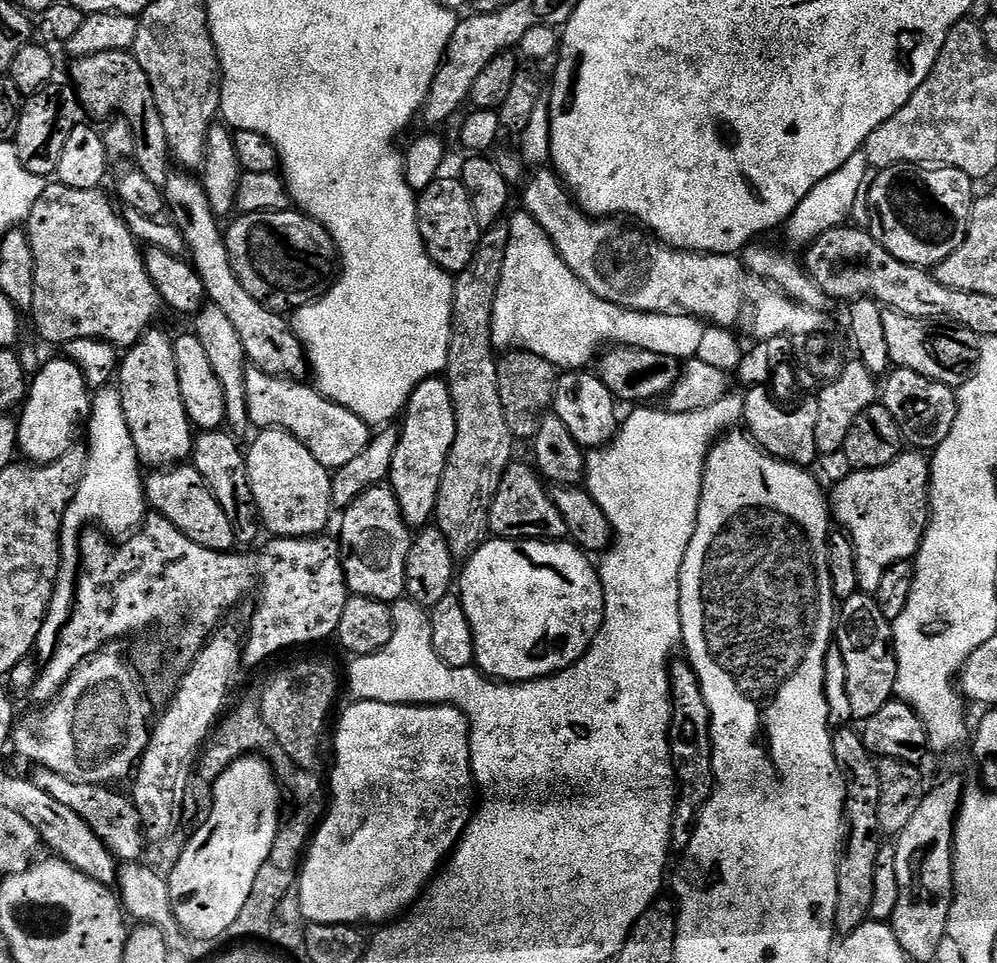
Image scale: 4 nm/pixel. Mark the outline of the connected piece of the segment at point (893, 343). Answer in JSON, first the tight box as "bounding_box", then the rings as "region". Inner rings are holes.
{"bounding_box":[882,308,981,390],"region":[[[893,308],[883,309],[882,323],[889,358],[895,367],[926,374],[926,378],[934,378],[934,382],[942,382],[953,390],[959,389],[976,373],[980,364],[981,337],[976,336],[974,330],[943,320],[914,318]]]}

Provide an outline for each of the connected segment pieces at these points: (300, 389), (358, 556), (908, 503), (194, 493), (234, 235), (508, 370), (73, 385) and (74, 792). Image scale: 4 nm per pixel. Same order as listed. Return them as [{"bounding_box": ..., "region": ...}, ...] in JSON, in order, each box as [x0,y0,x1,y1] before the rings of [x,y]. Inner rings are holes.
[{"bounding_box":[244,366,373,470],"region":[[[249,366],[244,370],[244,385],[246,386],[246,404],[248,406],[248,419],[257,429],[281,428],[286,430],[322,466],[335,470],[346,466],[353,458],[358,458],[362,450],[372,441],[373,429],[358,414],[346,410],[333,400],[327,400],[319,388],[308,382],[290,380],[287,376],[266,374],[261,368]]]},{"bounding_box":[340,482,414,605],"region":[[[385,482],[366,490],[366,494],[354,498],[352,505],[343,509],[340,520],[340,558],[344,561],[344,577],[348,583],[348,591],[353,596],[365,596],[391,605],[405,595],[406,558],[410,554],[414,536],[402,510],[398,506],[398,498],[394,494],[391,483]]]},{"bounding_box":[830,450,932,594],"region":[[[905,450],[892,464],[887,464],[881,468],[861,468],[859,470],[849,471],[849,476],[845,480],[840,480],[836,484],[836,489],[830,492],[830,512],[841,529],[848,533],[849,538],[854,542],[854,550],[856,551],[856,561],[858,562],[858,578],[860,579],[860,592],[864,594],[875,594],[878,585],[882,583],[882,574],[886,574],[886,570],[890,570],[890,566],[894,566],[903,560],[912,560],[916,553],[920,551],[920,543],[924,541],[924,532],[928,529],[928,521],[930,519],[930,489],[932,486],[932,470],[930,460],[923,451]]]},{"bounding_box":[146,466,237,552],"region":[[[173,466],[167,470],[156,470],[146,480],[146,500],[157,513],[165,516],[186,538],[198,542],[215,552],[230,552],[237,547],[234,526],[226,518],[226,510],[218,506],[218,498],[206,486],[202,474],[191,466]]]},{"bounding_box":[224,210,338,310],"region":[[[299,210],[245,212],[237,215],[232,222],[232,225],[227,225],[224,238],[226,250],[230,250],[230,266],[234,266],[234,274],[238,274],[238,282],[242,282],[242,286],[246,286],[246,290],[250,290],[254,298],[264,301],[269,308],[284,310],[287,304],[292,310],[302,308],[313,297],[323,296],[332,287],[334,273],[338,268],[336,243],[332,241],[330,233],[311,216]]]},{"bounding_box":[498,350,558,441],"region":[[[508,350],[498,360],[498,394],[502,398],[502,410],[506,414],[506,426],[510,426],[513,437],[531,441],[540,425],[540,417],[549,411],[556,396],[558,369],[555,364],[538,358],[533,352]]]},{"bounding_box":[18,358,93,465],"region":[[[66,358],[59,359],[49,364],[47,361],[31,377],[28,395],[18,412],[18,452],[25,461],[35,465],[49,464],[62,458],[66,450],[78,443],[76,431],[79,428],[81,431],[82,425],[92,415],[93,397],[82,370],[78,370],[78,366]]]},{"bounding_box":[30,767,146,862],"region":[[[37,767],[36,773],[31,773],[30,779],[35,782],[41,790],[46,790],[57,802],[64,803],[69,810],[74,810],[82,818],[86,818],[86,826],[102,838],[102,842],[109,848],[112,855],[120,862],[136,862],[144,852],[146,837],[142,818],[134,806],[131,795],[124,796],[120,790],[113,790],[111,787],[102,784],[87,784],[81,780],[72,780],[68,776],[58,774],[49,768]]]}]

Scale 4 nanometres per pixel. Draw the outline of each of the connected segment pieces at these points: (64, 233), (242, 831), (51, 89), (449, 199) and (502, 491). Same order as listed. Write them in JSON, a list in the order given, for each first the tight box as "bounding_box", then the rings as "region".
[{"bounding_box":[26,182,162,350],"region":[[[48,182],[42,190],[42,198],[34,202],[34,210],[28,215],[26,231],[30,250],[34,250],[34,302],[30,315],[36,323],[37,334],[48,344],[62,346],[74,338],[94,338],[127,350],[155,325],[152,323],[162,309],[158,290],[144,269],[138,242],[124,225],[117,205],[102,193],[95,188],[74,190],[59,182]]]},{"bounding_box":[167,758,282,941],"region":[[[245,758],[232,762],[211,787],[210,807],[204,825],[188,840],[188,845],[180,852],[172,873],[167,873],[172,912],[193,941],[216,940],[228,933],[234,926],[234,918],[242,914],[246,898],[254,890],[254,878],[258,870],[272,859],[274,838],[280,829],[282,811],[282,788],[277,783],[271,763],[264,758]]]},{"bounding_box":[14,82,82,178],"region":[[[53,82],[47,88],[31,93],[24,101],[14,143],[22,166],[26,166],[26,170],[35,176],[48,178],[55,173],[58,158],[62,158],[62,150],[66,147],[66,138],[70,138],[70,130],[82,123],[82,109],[76,89],[64,84]]]},{"bounding_box":[416,178,482,274],"region":[[[458,178],[435,179],[419,193],[416,213],[430,258],[434,258],[434,262],[438,262],[447,272],[455,274],[466,270],[466,266],[470,266],[474,258],[482,229],[478,226],[478,218],[474,218],[474,206],[470,206],[470,194],[466,194],[464,183]]]},{"bounding_box":[489,462,568,540],"region":[[[513,462],[504,471],[502,482],[490,506],[489,533],[502,540],[558,540],[568,536],[566,522],[552,501],[549,485],[531,463]]]}]

